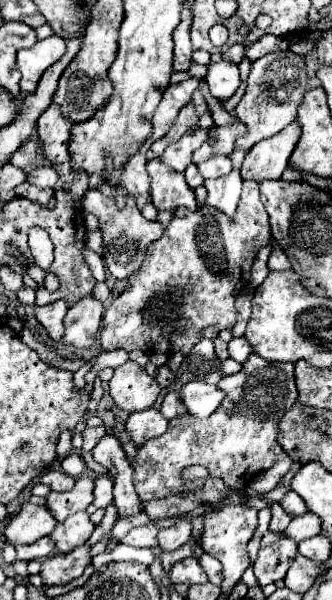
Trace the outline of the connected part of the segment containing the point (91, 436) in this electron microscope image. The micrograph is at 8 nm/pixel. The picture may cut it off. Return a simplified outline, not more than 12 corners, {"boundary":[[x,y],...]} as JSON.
{"boundary":[[86,427],[82,449],[92,451],[106,427]]}

